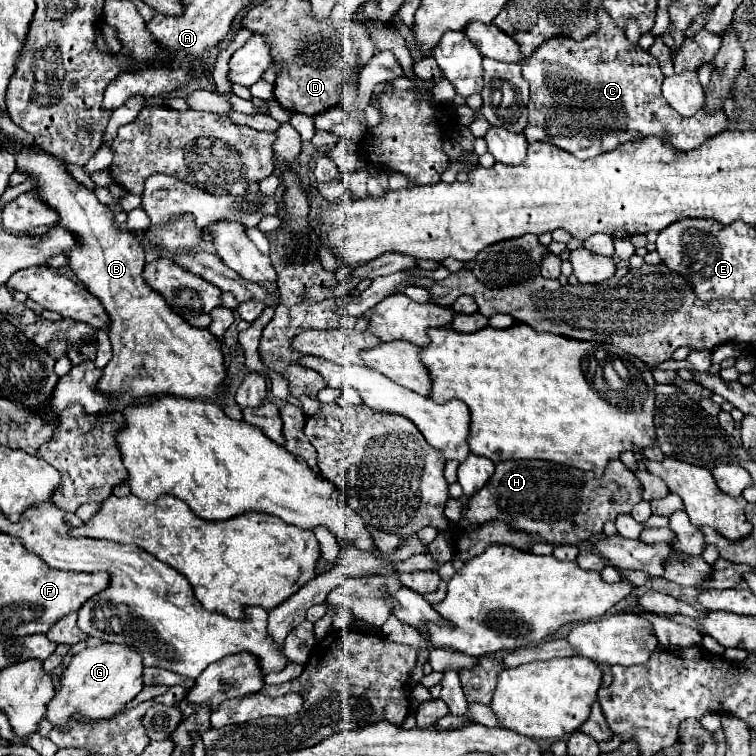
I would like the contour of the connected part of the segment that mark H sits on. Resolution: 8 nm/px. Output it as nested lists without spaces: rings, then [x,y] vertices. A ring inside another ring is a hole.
[[[612,459],[600,479],[596,479],[592,471],[582,471],[582,469],[548,463],[548,461],[504,461],[496,465],[496,473],[482,487],[482,491],[470,497],[468,509],[466,509],[466,521],[470,525],[476,525],[476,523],[480,525],[480,523],[498,519],[518,531],[536,533],[546,543],[552,543],[552,545],[578,545],[582,541],[588,541],[592,535],[602,533],[602,527],[606,521],[616,521],[620,513],[630,513],[632,507],[642,501],[640,491],[642,491],[640,481],[620,459]]]

